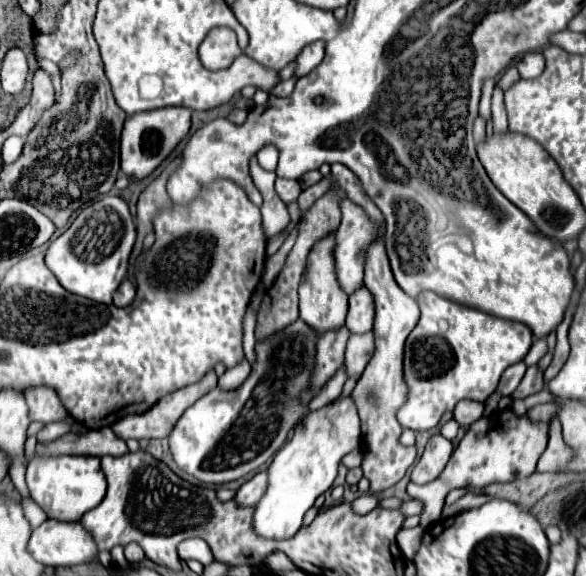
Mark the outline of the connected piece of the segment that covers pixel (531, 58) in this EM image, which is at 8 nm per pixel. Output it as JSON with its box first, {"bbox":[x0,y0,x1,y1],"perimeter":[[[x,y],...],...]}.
{"bbox":[517,51,545,79],"perimeter":[[[533,51],[533,53],[525,53],[521,57],[521,61],[517,63],[517,71],[521,77],[525,79],[533,79],[533,77],[539,77],[543,73],[543,67],[545,67],[545,59],[541,53]]]}

